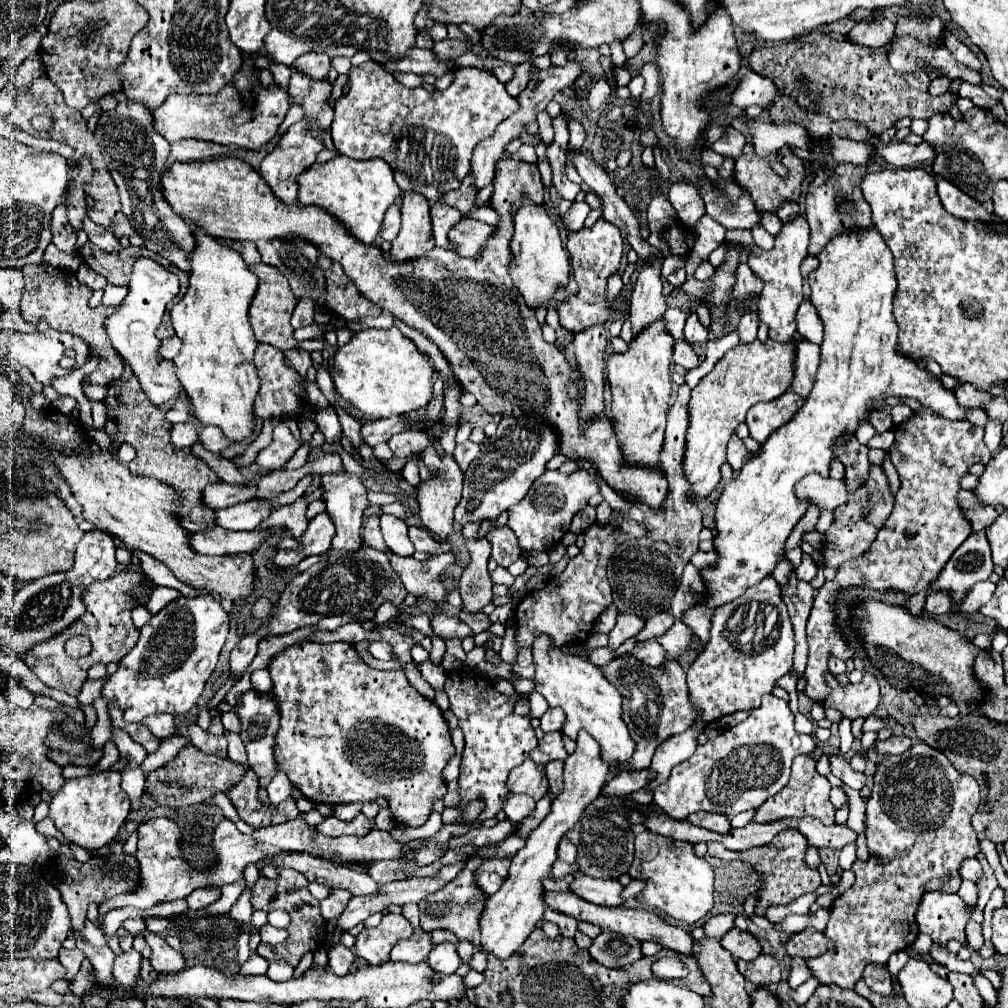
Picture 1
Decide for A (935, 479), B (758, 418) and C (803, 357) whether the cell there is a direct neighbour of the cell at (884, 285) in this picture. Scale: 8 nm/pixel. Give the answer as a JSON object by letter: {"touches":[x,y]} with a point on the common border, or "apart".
{"A":{"touches":[941,414]},"B":{"touches":[786,422]},"C":{"touches":[815,371]}}

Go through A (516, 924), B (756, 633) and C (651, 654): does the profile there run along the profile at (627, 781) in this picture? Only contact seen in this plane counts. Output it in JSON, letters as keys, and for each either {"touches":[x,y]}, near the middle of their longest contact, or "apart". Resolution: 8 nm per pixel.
{"A":{"touches":[606,782]},"B":{"touches":[654,778]},"C":"apart"}

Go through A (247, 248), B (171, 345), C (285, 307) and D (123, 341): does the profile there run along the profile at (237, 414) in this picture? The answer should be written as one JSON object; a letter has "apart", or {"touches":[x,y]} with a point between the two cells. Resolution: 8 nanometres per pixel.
{"A":{"touches":[239,254]},"B":{"touches":[180,348]},"C":{"touches":[249,305]},"D":{"touches":[177,377]}}

